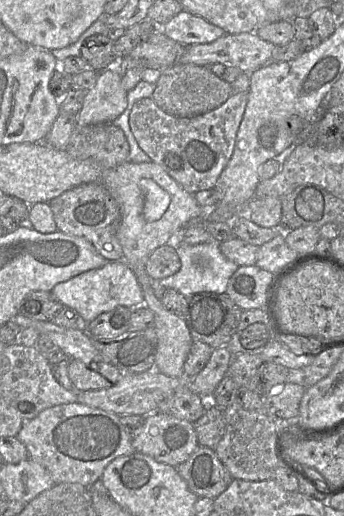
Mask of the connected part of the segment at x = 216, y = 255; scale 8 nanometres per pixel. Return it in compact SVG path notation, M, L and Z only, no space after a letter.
M211 237L208 242L197 245L178 244L175 250L181 265L179 271L169 277L155 281L166 289L178 291L185 297L192 297L204 292L217 294L226 292L228 281L238 266L221 253L219 242Z

